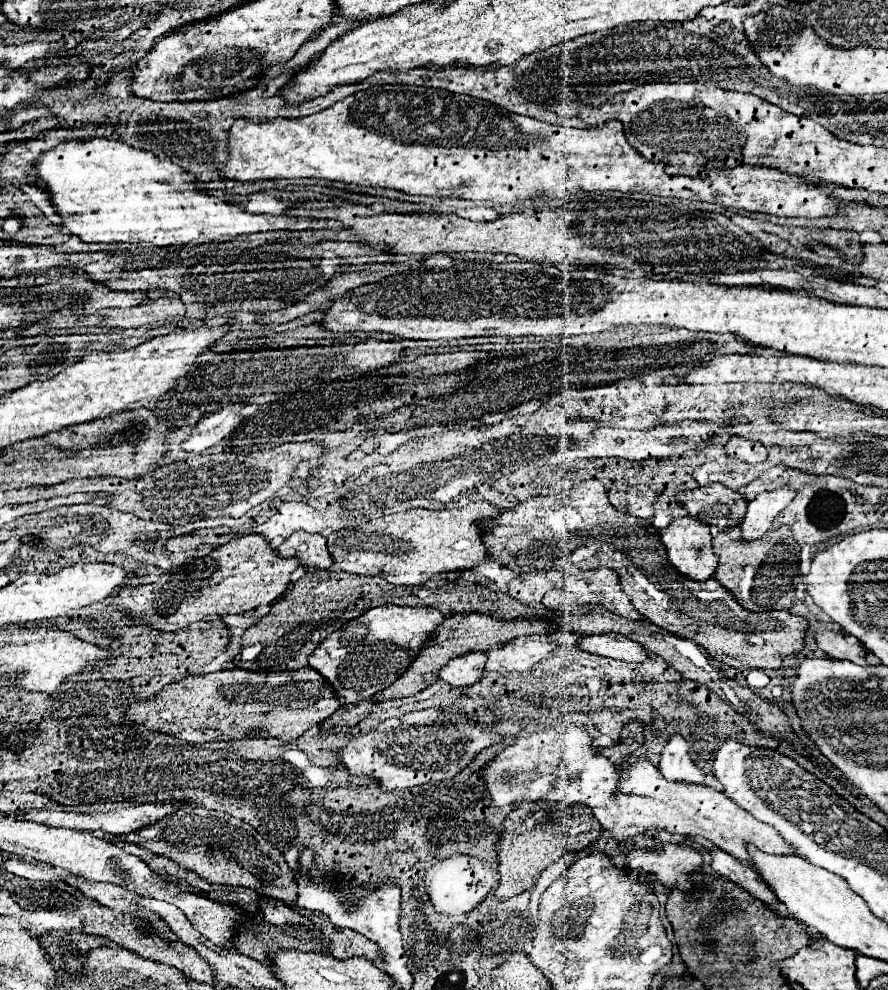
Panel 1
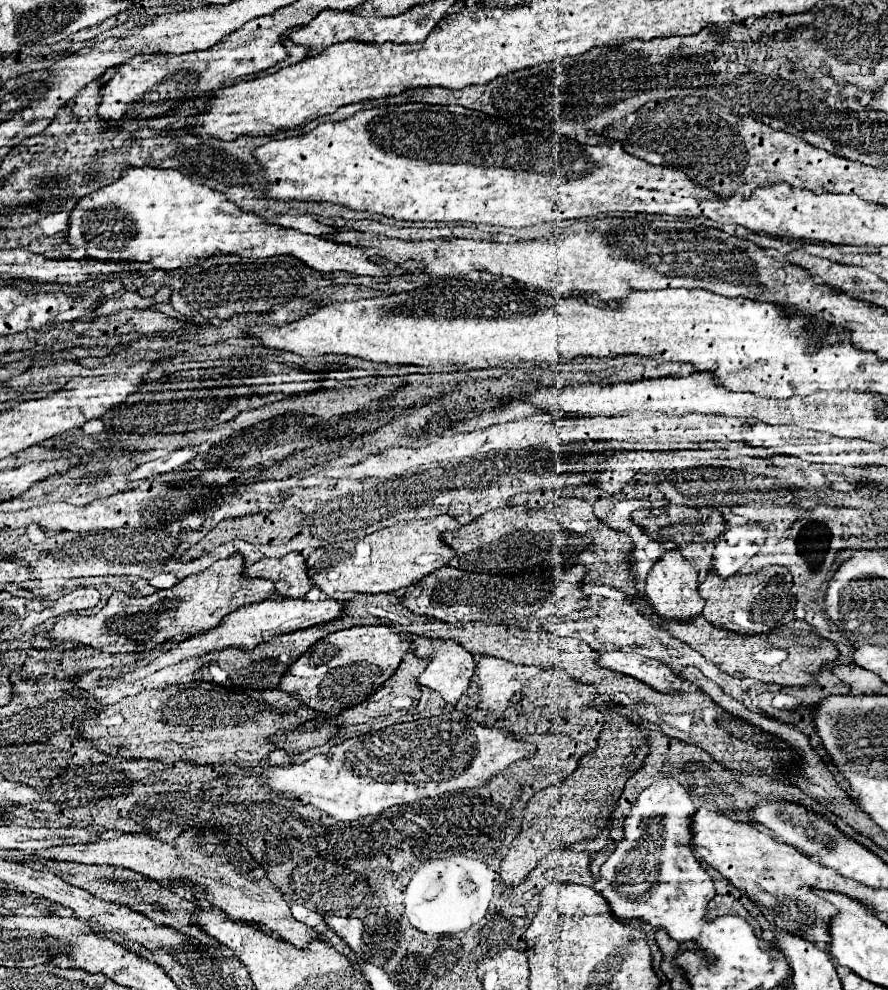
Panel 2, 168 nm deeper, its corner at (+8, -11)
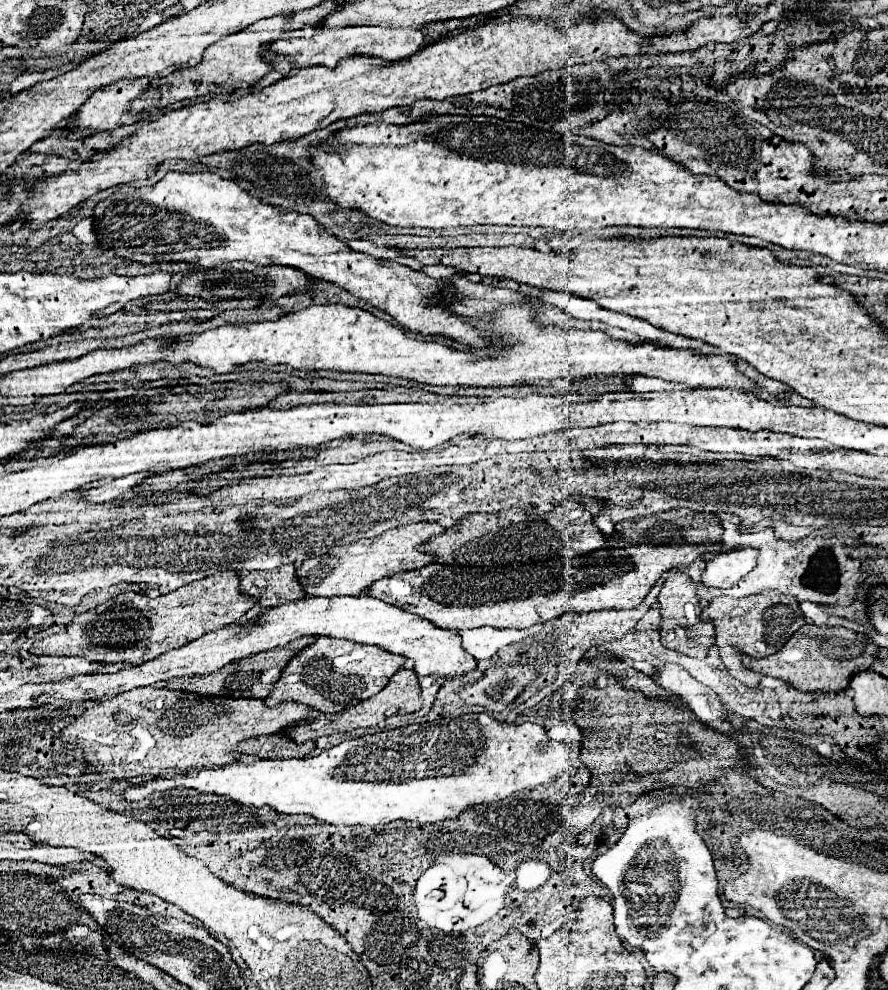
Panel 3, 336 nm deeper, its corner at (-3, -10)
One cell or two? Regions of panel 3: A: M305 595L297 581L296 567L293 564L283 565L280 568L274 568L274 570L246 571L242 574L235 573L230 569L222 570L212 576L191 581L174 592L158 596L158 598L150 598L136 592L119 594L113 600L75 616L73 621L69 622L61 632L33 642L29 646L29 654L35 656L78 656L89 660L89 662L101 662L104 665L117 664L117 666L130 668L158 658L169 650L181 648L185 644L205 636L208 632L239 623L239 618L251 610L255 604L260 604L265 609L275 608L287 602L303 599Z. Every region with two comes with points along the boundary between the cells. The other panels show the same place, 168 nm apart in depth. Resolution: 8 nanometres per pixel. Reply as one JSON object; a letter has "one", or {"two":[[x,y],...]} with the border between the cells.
{"A":{"two":[[240,574],[238,582],[239,591],[253,597],[258,603]]}}

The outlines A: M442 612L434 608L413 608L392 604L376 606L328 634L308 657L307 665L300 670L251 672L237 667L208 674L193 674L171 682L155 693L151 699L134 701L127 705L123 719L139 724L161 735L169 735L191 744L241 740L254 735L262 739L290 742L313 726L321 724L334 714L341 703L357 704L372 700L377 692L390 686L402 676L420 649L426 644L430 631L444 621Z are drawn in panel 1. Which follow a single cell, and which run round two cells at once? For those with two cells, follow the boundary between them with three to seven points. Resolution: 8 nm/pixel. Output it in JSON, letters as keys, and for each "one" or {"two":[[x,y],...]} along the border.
{"A":{"two":[[306,665],[313,668],[330,685],[334,694],[341,702]]}}

